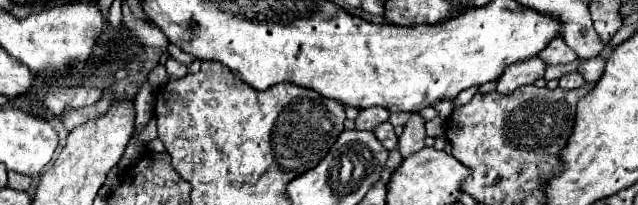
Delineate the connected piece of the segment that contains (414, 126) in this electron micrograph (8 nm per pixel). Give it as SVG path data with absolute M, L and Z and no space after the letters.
M416 112L410 116L410 120L404 124L404 132L400 136L400 154L406 158L418 150L424 148L424 124L426 120Z

